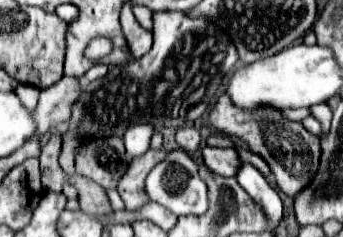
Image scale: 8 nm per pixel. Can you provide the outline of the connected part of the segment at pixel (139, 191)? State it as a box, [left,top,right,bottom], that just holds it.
[116,150,166,210]

